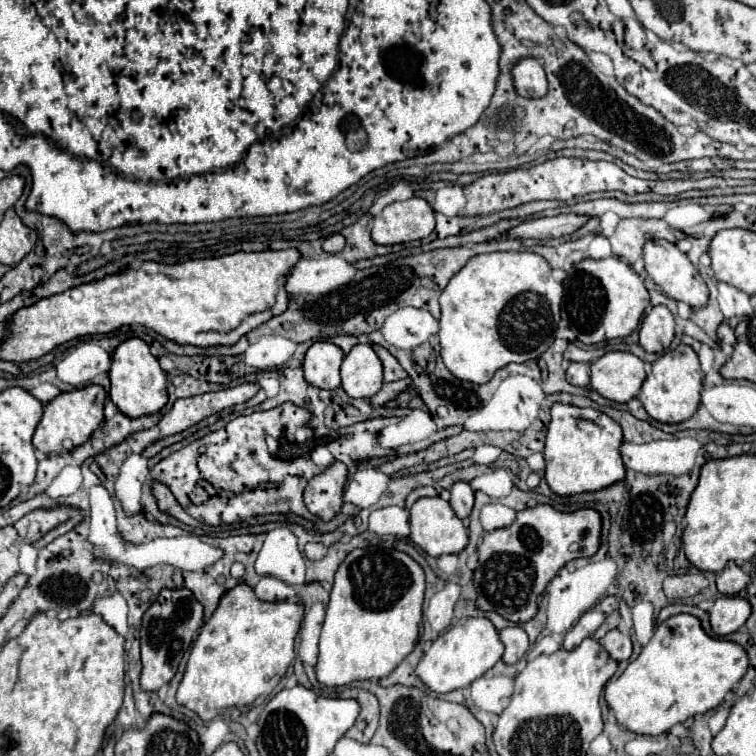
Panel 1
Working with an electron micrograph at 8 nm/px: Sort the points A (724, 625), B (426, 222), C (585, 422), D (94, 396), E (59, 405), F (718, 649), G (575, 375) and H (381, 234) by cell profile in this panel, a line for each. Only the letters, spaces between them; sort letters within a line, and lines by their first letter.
A
B H
C
D E
F
G

